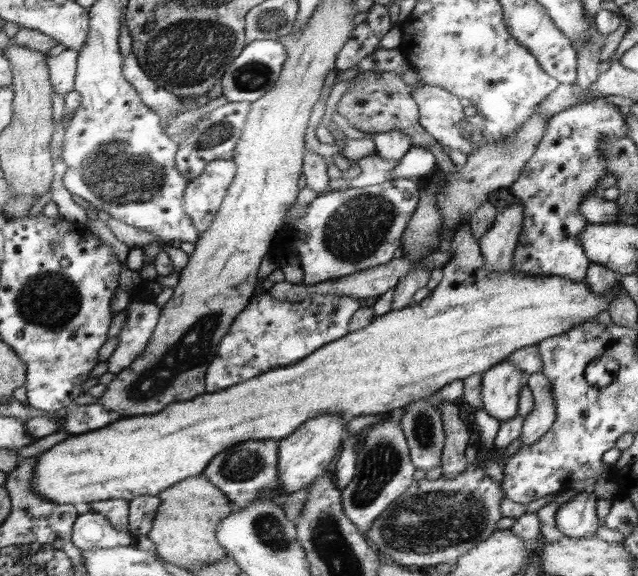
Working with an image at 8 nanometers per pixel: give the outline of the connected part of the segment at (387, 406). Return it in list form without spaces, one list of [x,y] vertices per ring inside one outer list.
[[[465,219],[455,230],[455,234],[451,235],[451,240],[446,244],[451,246],[451,260],[445,264],[445,268],[441,269],[442,280],[441,283],[429,293],[427,298],[419,304],[415,303],[412,306],[403,308],[401,310],[392,310],[383,314],[383,316],[376,316],[365,328],[358,331],[347,333],[342,339],[337,339],[335,342],[329,342],[325,346],[314,350],[313,354],[302,358],[299,362],[269,370],[269,372],[262,373],[259,377],[241,382],[236,386],[231,386],[225,390],[220,390],[215,393],[206,392],[199,397],[192,398],[188,401],[175,402],[168,405],[167,408],[162,409],[160,413],[141,415],[134,417],[122,417],[114,423],[107,425],[105,428],[99,430],[92,430],[85,434],[71,435],[64,441],[61,441],[50,449],[39,455],[38,462],[34,468],[34,475],[32,478],[32,489],[44,499],[49,499],[51,502],[57,504],[85,504],[108,501],[111,499],[125,499],[126,501],[133,500],[140,496],[157,496],[163,493],[165,489],[172,488],[178,482],[184,479],[196,477],[203,474],[207,468],[208,462],[215,458],[223,449],[233,446],[238,442],[248,441],[249,439],[273,439],[280,441],[293,434],[298,426],[301,426],[306,420],[315,418],[317,415],[333,414],[343,415],[347,420],[354,416],[365,416],[366,414],[383,414],[391,413],[395,408],[401,408],[408,405],[410,402],[419,400],[420,398],[429,397],[431,394],[441,390],[446,384],[454,382],[455,380],[463,381],[465,378],[473,374],[483,374],[490,370],[493,366],[498,365],[502,360],[506,360],[510,354],[518,351],[520,348],[526,346],[533,346],[537,343],[547,340],[551,337],[557,337],[564,332],[571,330],[576,324],[584,320],[592,320],[597,318],[601,312],[607,311],[609,305],[615,299],[615,293],[619,291],[619,286],[615,290],[611,290],[609,294],[603,296],[595,296],[591,292],[591,287],[588,282],[573,282],[569,278],[553,275],[538,276],[521,276],[519,273],[505,270],[505,272],[489,272],[485,268],[485,260],[481,256],[481,250],[478,241],[474,238],[469,221]]]

